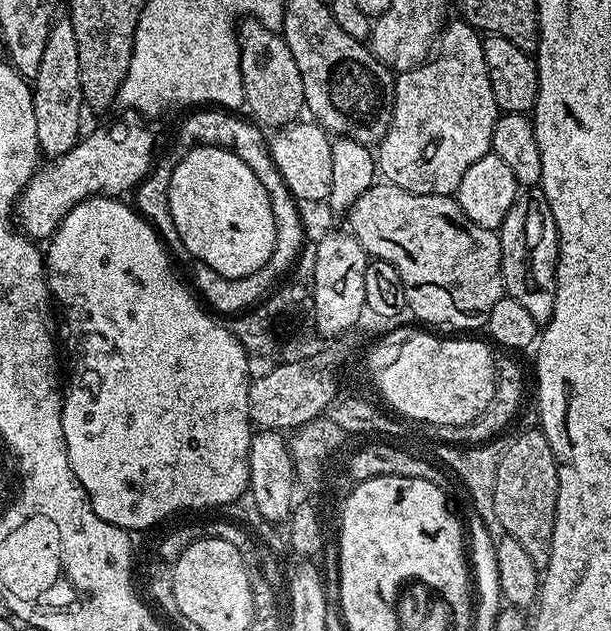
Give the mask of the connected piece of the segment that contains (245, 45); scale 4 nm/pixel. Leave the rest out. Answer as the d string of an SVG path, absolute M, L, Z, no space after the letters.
M250 17L238 24L237 34L243 102L246 110L251 110L250 118L267 129L278 129L296 122L302 116L299 114L305 111L305 85L301 81L301 69L297 69L297 61L293 61L293 53L289 53L289 45L282 34Z

